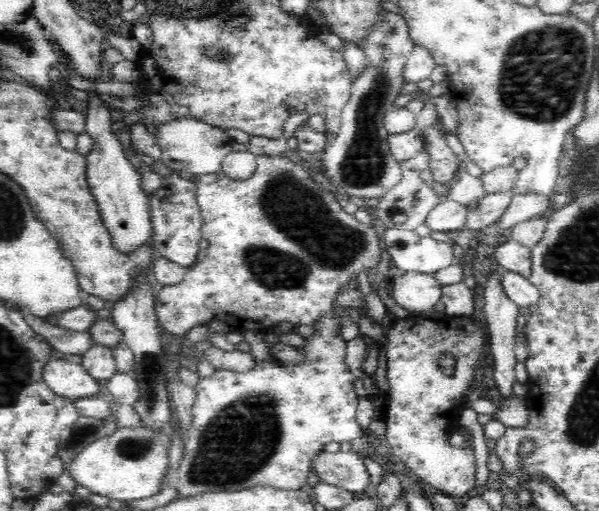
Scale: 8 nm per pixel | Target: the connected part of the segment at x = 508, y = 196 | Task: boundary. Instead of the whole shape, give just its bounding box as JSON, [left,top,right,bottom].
[465,190,513,231]

